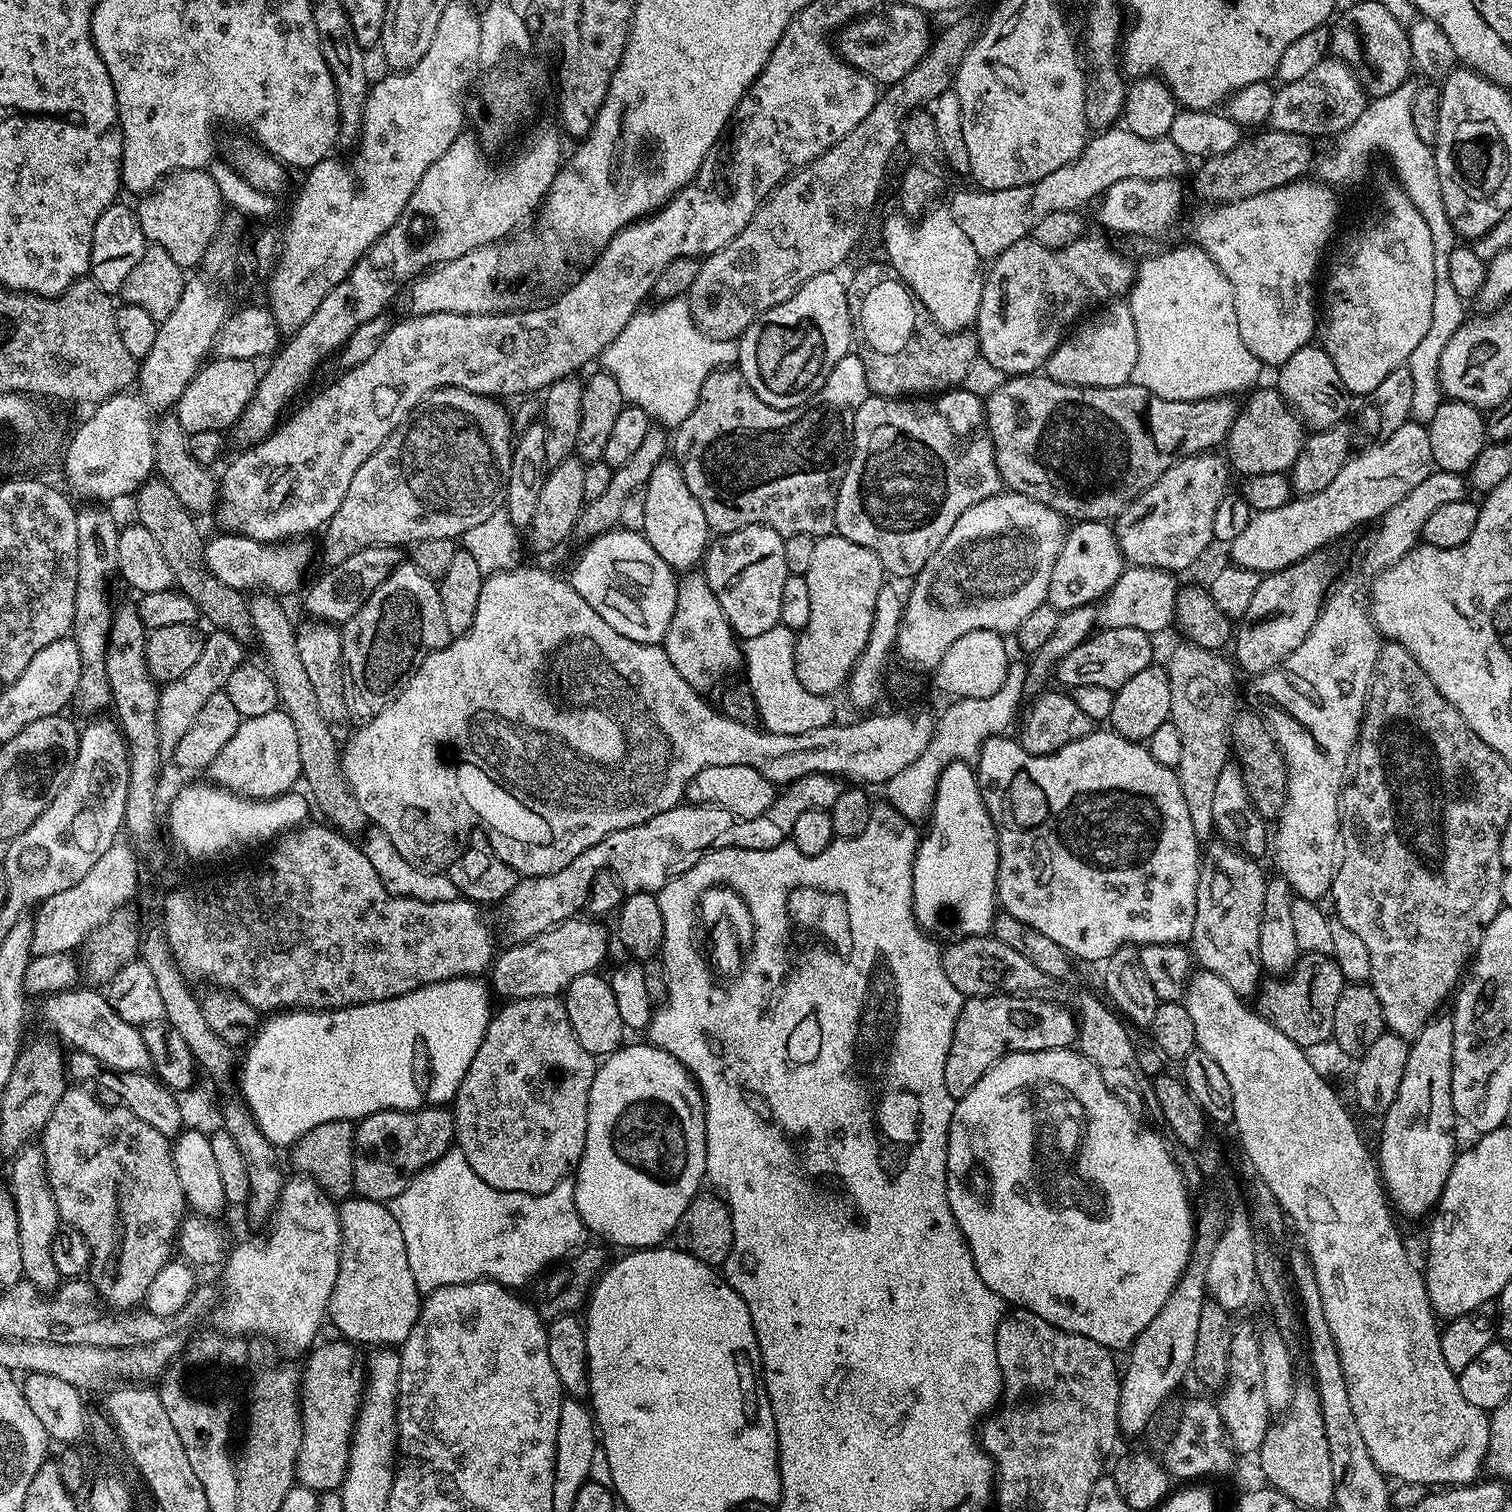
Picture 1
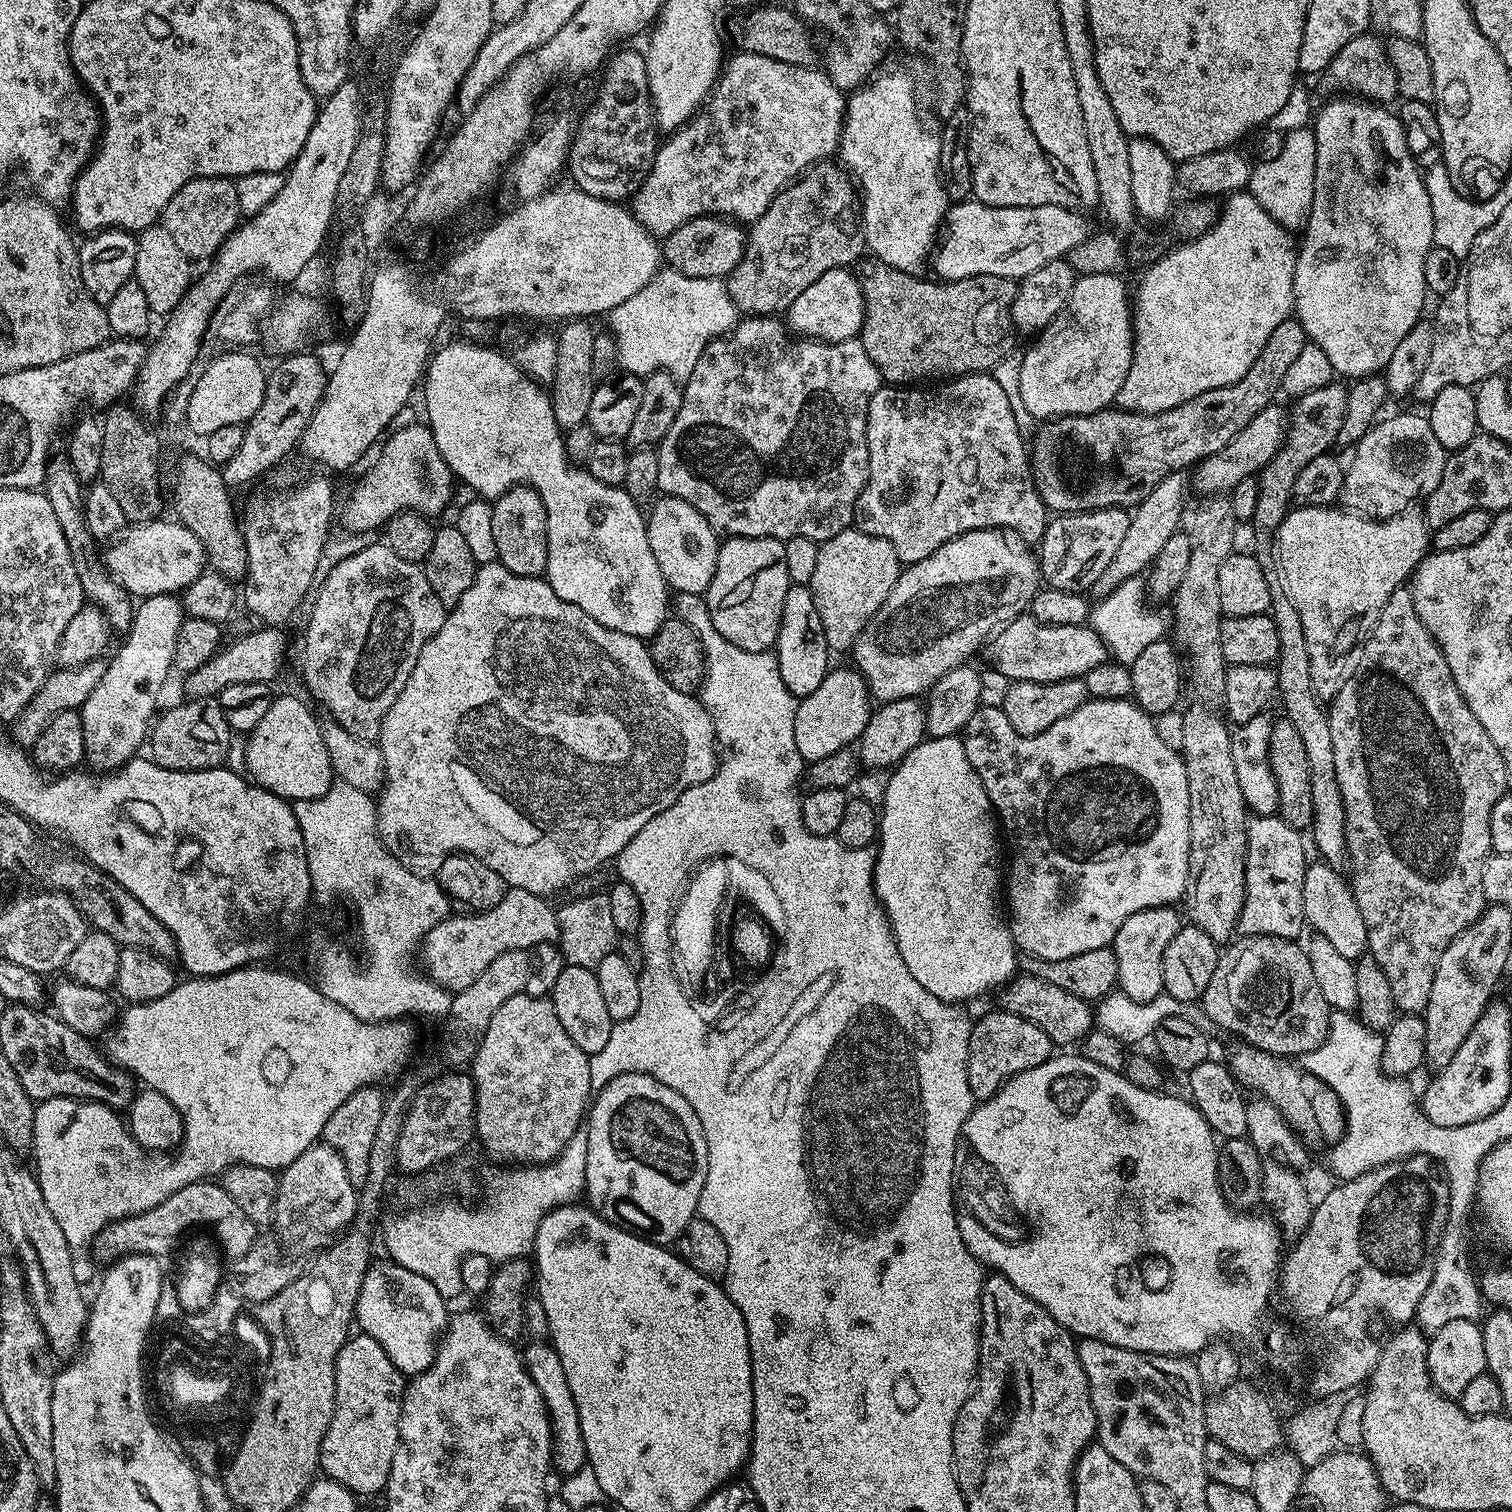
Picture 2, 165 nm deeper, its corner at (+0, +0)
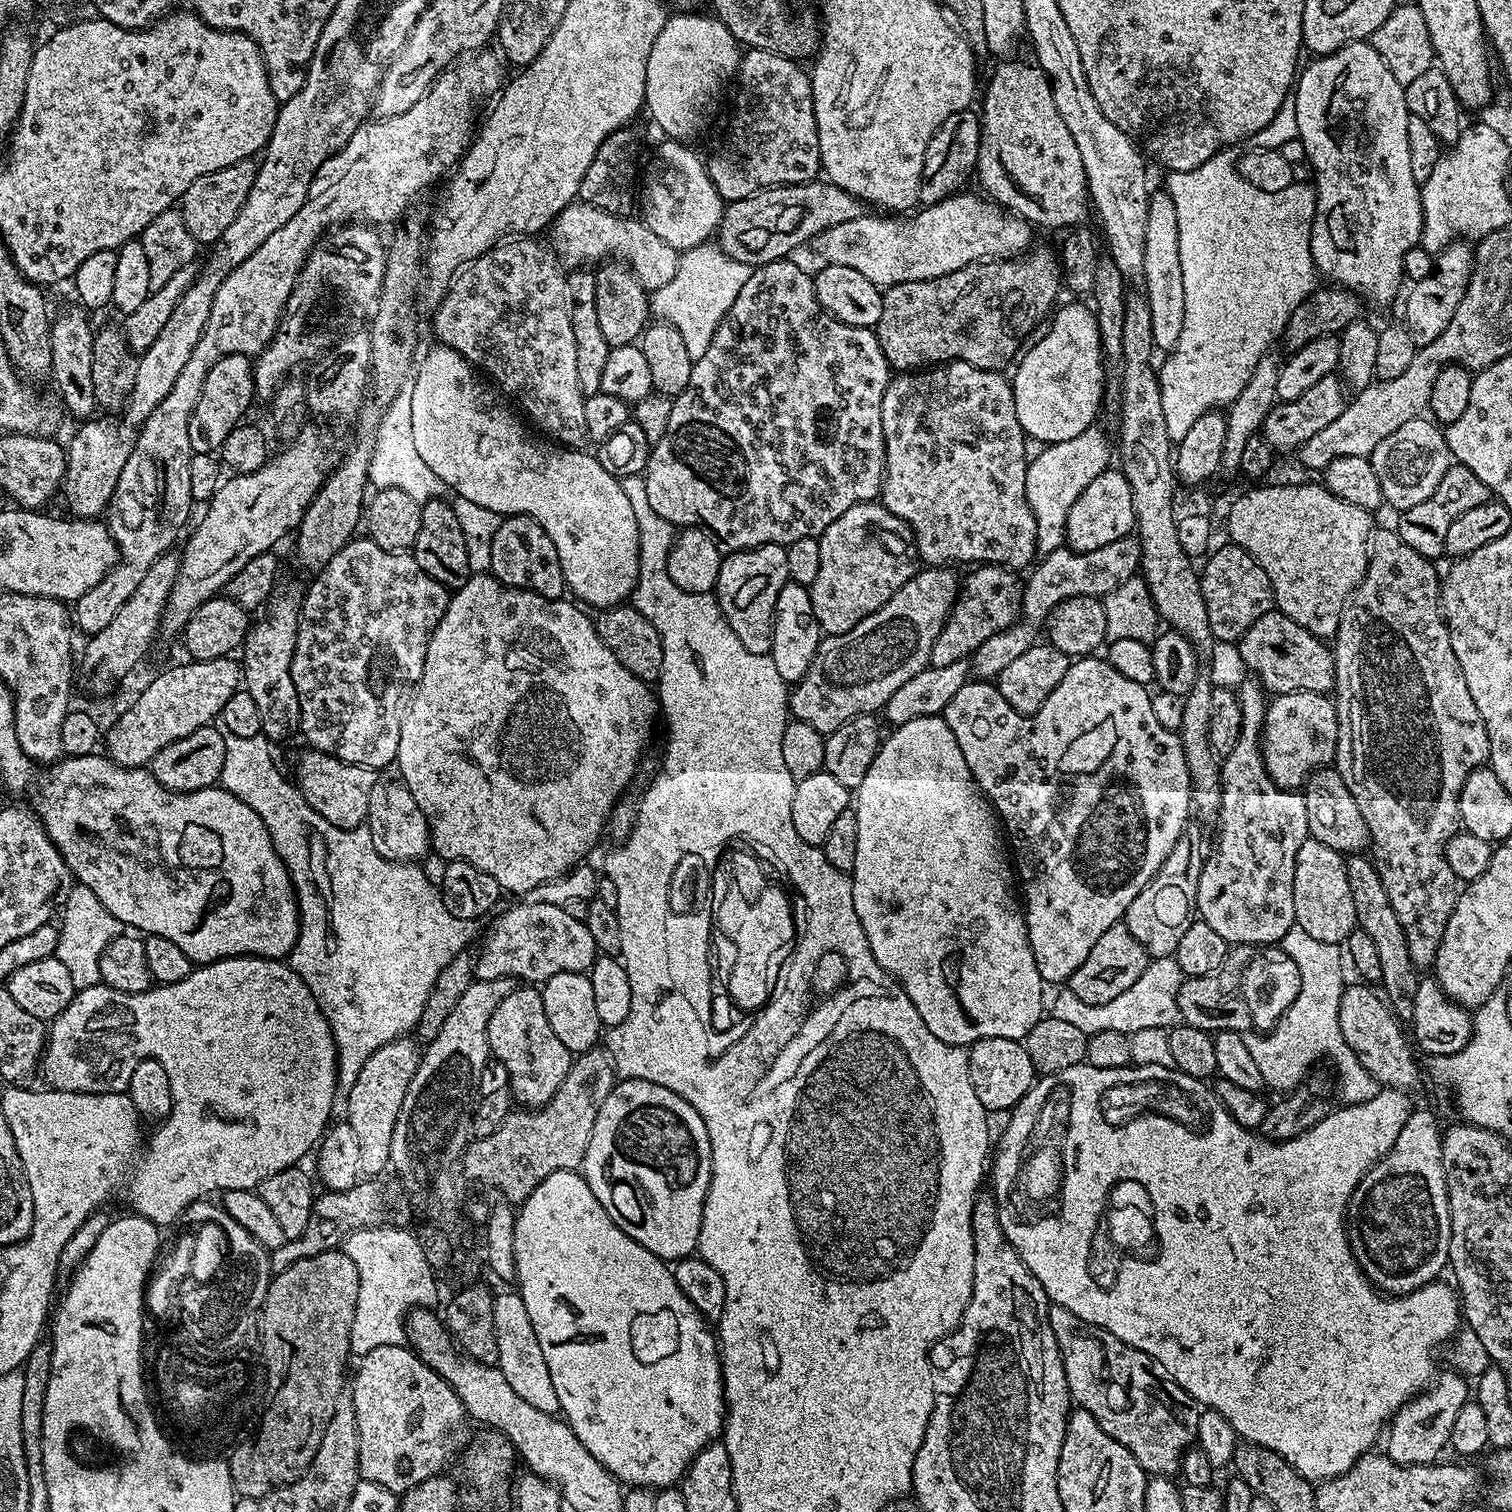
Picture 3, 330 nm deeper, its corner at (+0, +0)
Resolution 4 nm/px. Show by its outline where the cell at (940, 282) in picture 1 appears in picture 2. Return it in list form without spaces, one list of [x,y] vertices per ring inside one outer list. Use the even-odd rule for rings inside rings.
[[[892,68],[883,72],[847,97],[838,160],[858,185],[862,197],[862,231],[867,251],[881,264],[916,274],[927,260],[929,263],[950,207],[940,175],[942,124],[931,111],[920,109],[920,88],[910,69]]]

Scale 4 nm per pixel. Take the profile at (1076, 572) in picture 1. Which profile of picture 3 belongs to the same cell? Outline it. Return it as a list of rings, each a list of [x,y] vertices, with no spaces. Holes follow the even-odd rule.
[[[1109,470],[1098,474],[1078,499],[1070,506],[1070,518],[1066,518],[1067,547],[1073,552],[1089,552],[1102,550],[1102,546],[1110,546],[1110,542],[1131,537],[1136,526],[1136,511],[1134,510],[1134,494],[1130,494],[1130,482],[1123,472]]]

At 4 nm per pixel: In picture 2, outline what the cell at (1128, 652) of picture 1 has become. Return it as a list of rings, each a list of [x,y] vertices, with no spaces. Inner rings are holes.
[[[1031,614],[1016,616],[1009,624],[1004,625],[999,632],[991,637],[986,648],[987,652],[990,668],[997,671],[998,674],[1004,675],[1009,682],[1029,680],[1030,682],[1046,682],[1047,684],[1075,676],[1083,678],[1087,672],[1094,670],[1094,666],[1102,666],[1110,656],[1107,645],[1091,626],[1083,624],[1078,626],[1046,626],[1039,624]]]

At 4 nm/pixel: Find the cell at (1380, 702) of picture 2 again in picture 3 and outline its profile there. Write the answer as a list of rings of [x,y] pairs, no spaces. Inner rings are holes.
[[[1377,527],[1370,541],[1368,568],[1364,572],[1362,582],[1352,591],[1352,598],[1340,616],[1340,628],[1334,637],[1336,657],[1334,703],[1338,714],[1338,746],[1334,767],[1336,773],[1342,778],[1342,782],[1346,782],[1346,790],[1350,790],[1354,802],[1358,802],[1358,811],[1366,820],[1370,859],[1376,866],[1382,886],[1386,886],[1386,898],[1390,898],[1390,906],[1394,906],[1394,914],[1398,914],[1398,922],[1402,922],[1402,930],[1406,934],[1406,946],[1410,950],[1410,962],[1418,970],[1431,969],[1435,965],[1442,934],[1446,934],[1446,922],[1450,922],[1450,914],[1456,905],[1458,881],[1454,870],[1450,870],[1450,862],[1446,862],[1444,848],[1461,827],[1462,786],[1476,768],[1483,768],[1489,763],[1488,751],[1490,750],[1482,714],[1478,714],[1478,706],[1474,706],[1474,698],[1470,698],[1470,686],[1466,686],[1462,666],[1458,666],[1458,658],[1454,658],[1454,646],[1450,646],[1450,634],[1447,626],[1444,625],[1444,617],[1440,611],[1442,576],[1441,573],[1436,573],[1436,566],[1433,561],[1418,554],[1418,550],[1410,550],[1410,546],[1406,546],[1406,542],[1402,542],[1402,538],[1391,527]]]

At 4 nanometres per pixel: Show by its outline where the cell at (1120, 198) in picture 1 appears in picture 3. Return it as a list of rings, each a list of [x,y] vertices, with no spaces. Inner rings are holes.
[[[953,194],[946,200],[939,200],[937,204],[921,207],[919,211],[912,214],[917,214],[917,216],[866,214],[862,218],[854,218],[854,222],[842,222],[842,226],[828,228],[815,237],[816,252],[821,256],[821,261],[824,264],[850,266],[850,270],[858,270],[858,274],[870,278],[870,282],[885,289],[892,287],[893,284],[901,284],[911,280],[933,280],[959,268],[965,268],[968,264],[984,262],[989,258],[992,260],[1019,258],[1033,247],[1032,232],[1034,232],[1034,228],[1028,221],[1005,210],[1001,205],[983,195],[960,195]]]

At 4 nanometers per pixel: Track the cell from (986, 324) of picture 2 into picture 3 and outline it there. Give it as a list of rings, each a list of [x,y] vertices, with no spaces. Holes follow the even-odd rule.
[[[1039,247],[1029,251],[1019,258],[968,264],[965,268],[959,268],[950,274],[939,276],[933,280],[911,280],[910,282],[893,284],[892,287],[883,289],[882,318],[878,318],[874,331],[878,342],[882,346],[882,354],[888,359],[889,369],[895,370],[897,373],[911,372],[913,370],[923,369],[925,366],[943,364],[950,360],[965,360],[966,363],[972,364],[976,368],[985,368],[991,372],[1000,372],[1004,370],[1004,367],[1006,367],[1008,363],[1011,365],[1013,361],[1017,359],[1018,353],[1021,351],[1020,343],[1031,334],[1032,327],[1034,327],[1044,315],[1047,317],[1049,313],[1053,311],[1054,305],[1057,303],[1056,295],[1062,292],[1062,269],[1057,253],[1055,251],[1051,252],[1048,248],[1038,248]]]

